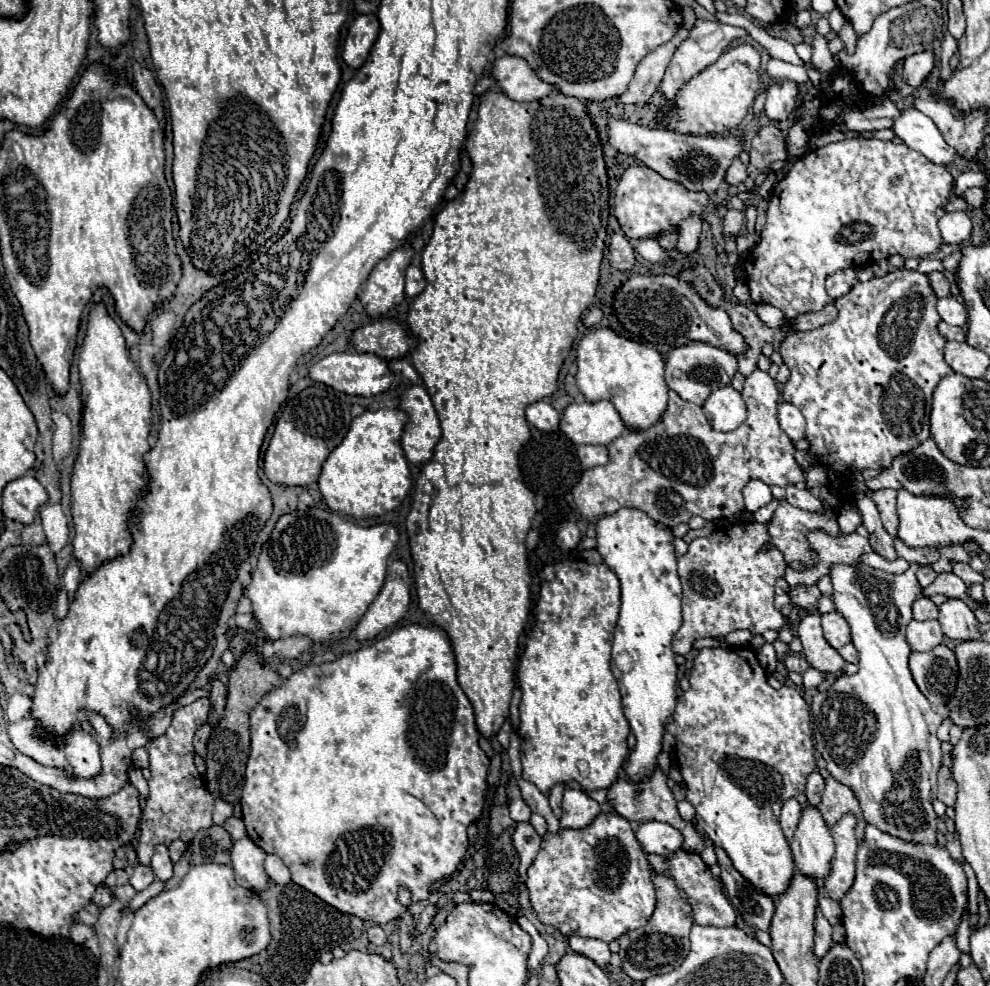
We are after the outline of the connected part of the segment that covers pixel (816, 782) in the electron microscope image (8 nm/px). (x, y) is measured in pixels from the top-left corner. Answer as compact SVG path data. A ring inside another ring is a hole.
M812 772L808 776L808 782L806 782L806 798L808 798L808 802L818 804L820 798L822 798L822 792L824 792L824 778L818 772Z

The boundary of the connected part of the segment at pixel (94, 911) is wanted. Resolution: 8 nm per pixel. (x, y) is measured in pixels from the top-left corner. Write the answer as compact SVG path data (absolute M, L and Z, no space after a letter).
M90 904L90 906L86 906L82 912L78 912L78 922L82 922L82 924L88 924L88 926L94 926L96 924L96 920L98 920L98 914L100 914L100 908L96 906L96 904Z

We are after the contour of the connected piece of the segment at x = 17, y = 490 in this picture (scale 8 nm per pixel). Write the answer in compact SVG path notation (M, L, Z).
M26 474L4 488L2 512L6 518L30 526L34 522L36 510L46 502L48 494L44 486L32 474Z

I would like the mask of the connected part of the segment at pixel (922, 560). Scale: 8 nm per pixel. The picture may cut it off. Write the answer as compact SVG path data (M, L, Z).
M894 538L894 548L896 554L905 558L910 564L932 564L940 558L940 552L936 548L908 548L900 538Z

